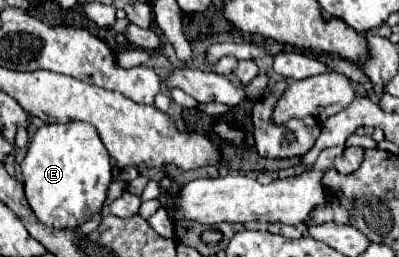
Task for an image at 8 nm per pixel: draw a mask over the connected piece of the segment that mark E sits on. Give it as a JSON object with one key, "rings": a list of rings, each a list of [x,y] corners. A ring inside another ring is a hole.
{"rings":[[[89,122],[45,124],[35,130],[29,152],[21,162],[25,196],[35,216],[51,228],[81,226],[89,214],[99,212],[111,184],[111,156],[97,128]],[[57,212],[67,216],[53,216]]]}

